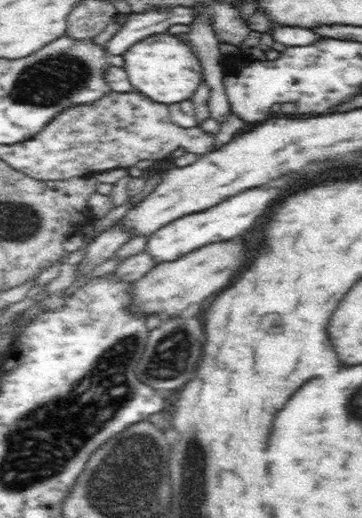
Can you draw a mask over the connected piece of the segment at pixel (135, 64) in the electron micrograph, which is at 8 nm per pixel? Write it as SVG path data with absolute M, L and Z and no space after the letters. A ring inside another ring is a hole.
M167 33L141 39L121 55L127 78L135 91L161 104L179 104L191 100L199 83L205 80L202 63L189 45Z

